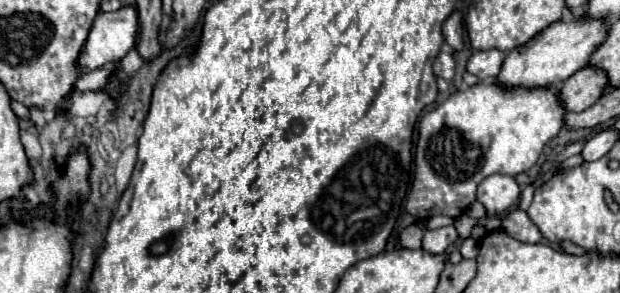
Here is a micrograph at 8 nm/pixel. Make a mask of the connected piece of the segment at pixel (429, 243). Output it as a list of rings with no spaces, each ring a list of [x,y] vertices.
[[[440,227],[440,229],[430,229],[424,233],[422,247],[428,253],[442,253],[456,241],[458,241],[458,233],[454,227]]]

